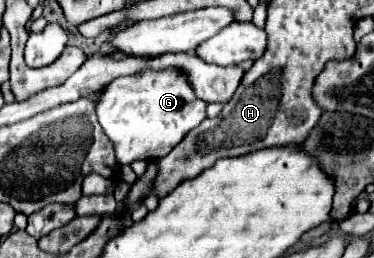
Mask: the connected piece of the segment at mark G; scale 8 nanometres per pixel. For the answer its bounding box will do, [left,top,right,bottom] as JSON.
[95,70,207,164]

